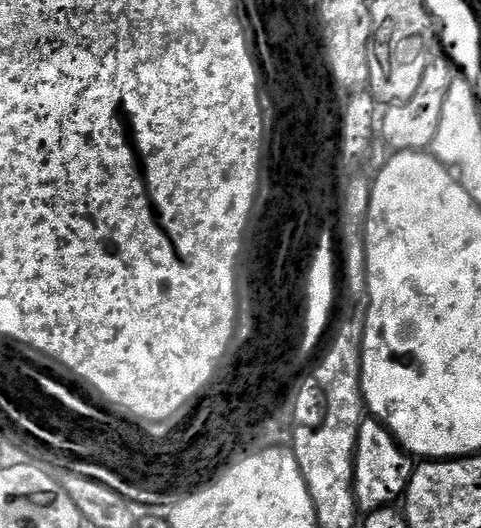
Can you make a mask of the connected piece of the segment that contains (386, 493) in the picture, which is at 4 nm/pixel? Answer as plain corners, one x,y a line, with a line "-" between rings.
373,416
362,419
358,433
358,450
354,454
354,495
359,511
369,512
385,506
394,506
405,495
410,478
414,474
415,463
411,455
394,439
394,433
386,423

